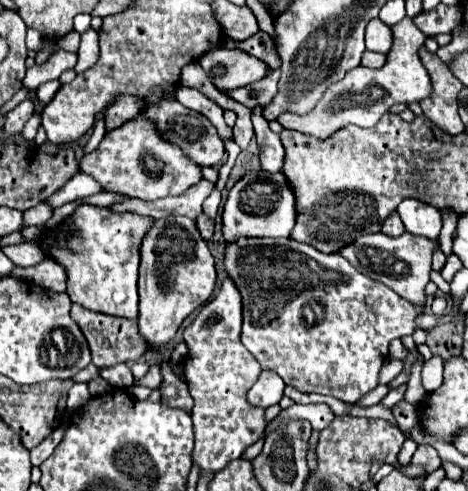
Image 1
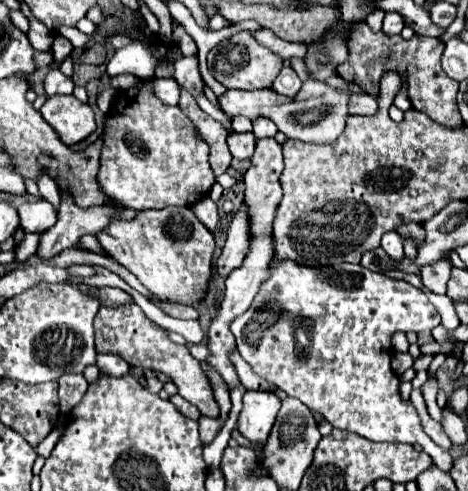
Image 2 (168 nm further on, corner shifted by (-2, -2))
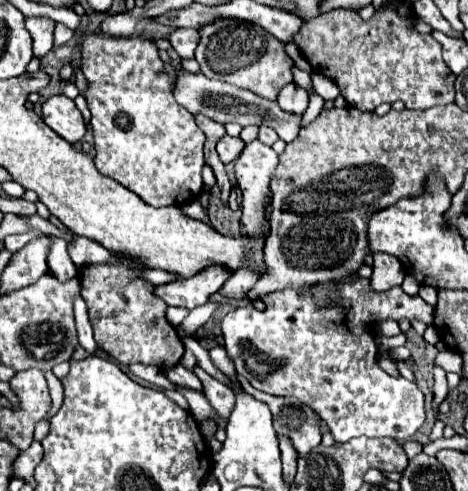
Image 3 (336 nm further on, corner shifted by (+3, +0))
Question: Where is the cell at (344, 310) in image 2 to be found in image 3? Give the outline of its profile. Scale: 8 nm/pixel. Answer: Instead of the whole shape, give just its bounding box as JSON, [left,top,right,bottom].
[222,272,434,442]

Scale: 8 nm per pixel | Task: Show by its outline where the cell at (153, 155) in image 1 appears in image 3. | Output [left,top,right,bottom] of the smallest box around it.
[82,34,204,206]

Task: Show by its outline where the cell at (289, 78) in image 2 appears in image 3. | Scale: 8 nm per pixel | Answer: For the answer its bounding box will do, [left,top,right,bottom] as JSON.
[280,82,308,112]

